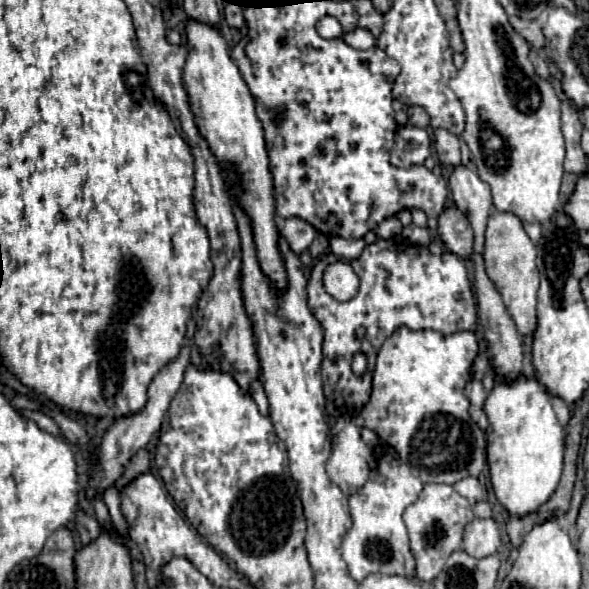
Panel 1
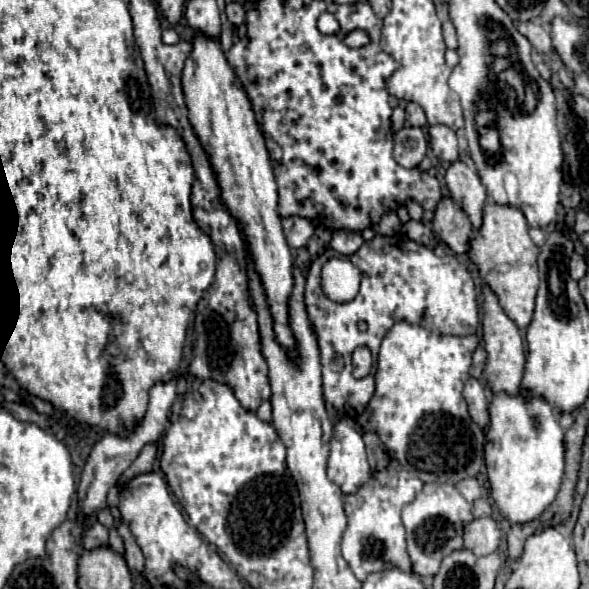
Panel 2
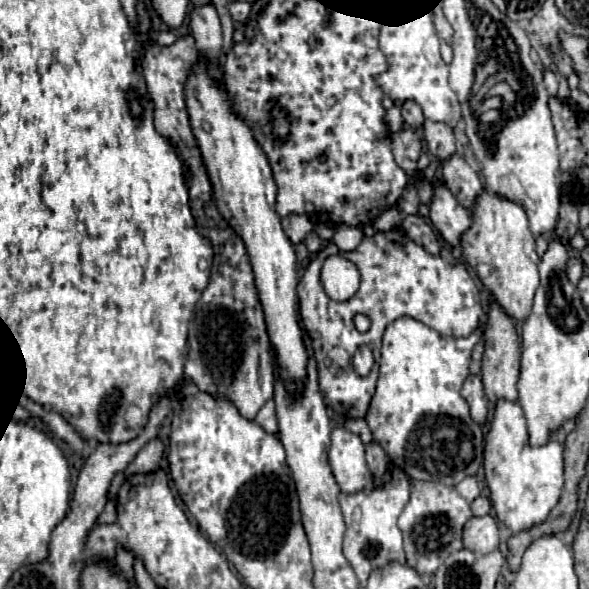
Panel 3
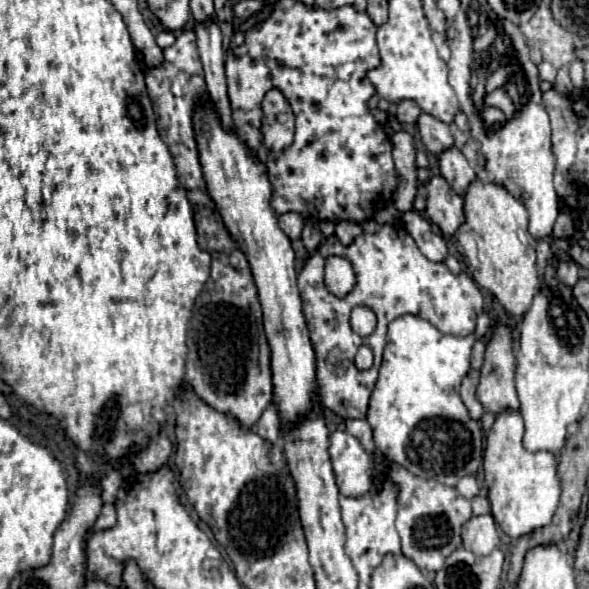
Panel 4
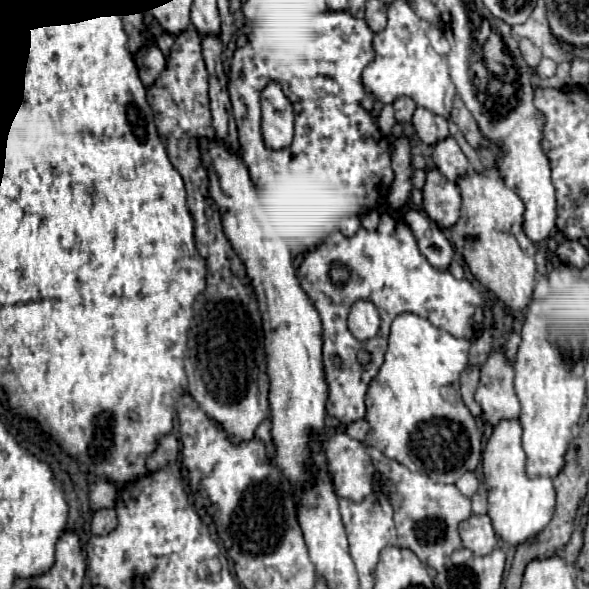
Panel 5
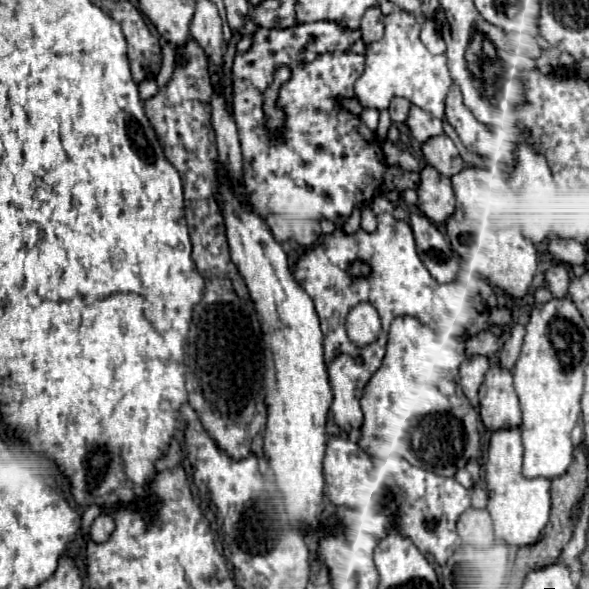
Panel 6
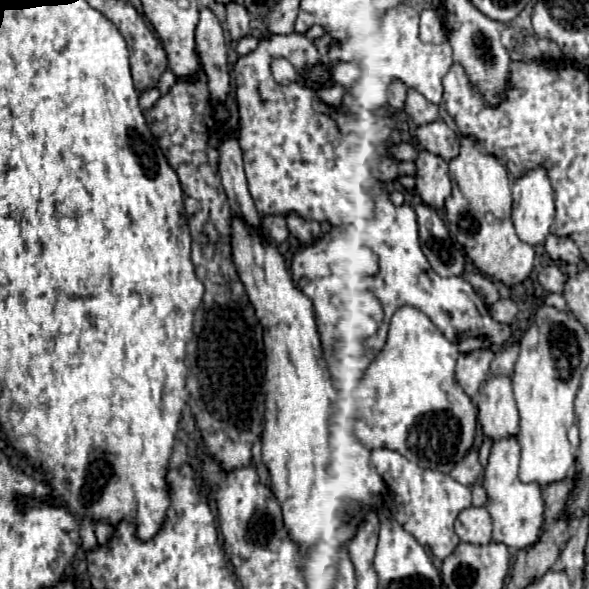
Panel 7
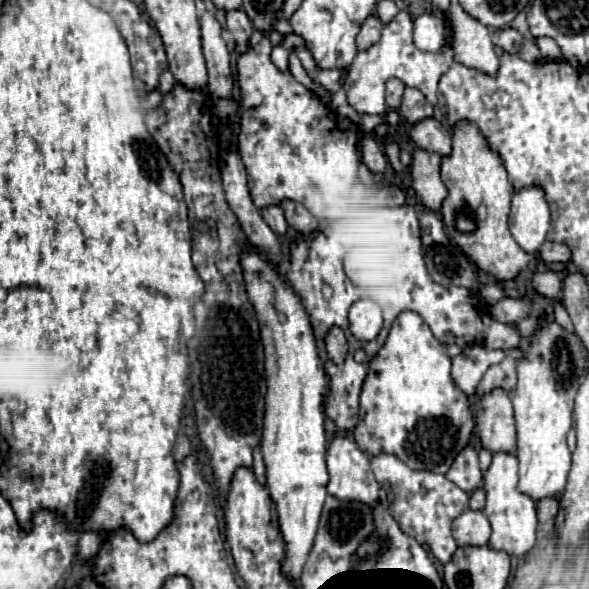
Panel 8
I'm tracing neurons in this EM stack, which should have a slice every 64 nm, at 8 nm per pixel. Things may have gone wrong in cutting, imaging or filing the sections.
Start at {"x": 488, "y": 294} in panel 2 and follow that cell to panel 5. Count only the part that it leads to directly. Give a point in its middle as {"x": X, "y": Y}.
{"x": 496, "y": 396}

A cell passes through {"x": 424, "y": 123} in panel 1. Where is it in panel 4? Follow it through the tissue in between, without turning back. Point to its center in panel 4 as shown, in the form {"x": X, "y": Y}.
{"x": 408, "y": 112}

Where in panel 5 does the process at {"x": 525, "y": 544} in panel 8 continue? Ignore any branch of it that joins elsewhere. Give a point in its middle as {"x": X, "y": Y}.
{"x": 519, "y": 508}

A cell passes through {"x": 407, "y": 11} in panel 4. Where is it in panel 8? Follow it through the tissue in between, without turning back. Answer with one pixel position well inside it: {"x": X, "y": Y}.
{"x": 395, "y": 56}

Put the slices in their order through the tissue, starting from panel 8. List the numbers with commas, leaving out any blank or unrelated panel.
8, 7, 6, 5, 4, 3, 2, 1

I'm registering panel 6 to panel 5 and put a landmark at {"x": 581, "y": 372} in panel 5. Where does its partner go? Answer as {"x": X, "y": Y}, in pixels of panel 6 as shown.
{"x": 582, "y": 368}

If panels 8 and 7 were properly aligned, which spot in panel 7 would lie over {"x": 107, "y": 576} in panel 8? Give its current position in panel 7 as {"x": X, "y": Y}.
{"x": 107, "y": 581}

